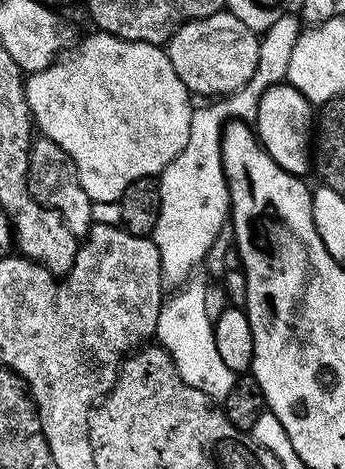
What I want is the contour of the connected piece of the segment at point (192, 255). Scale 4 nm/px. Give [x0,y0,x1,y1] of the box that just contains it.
[151,101,230,285]

